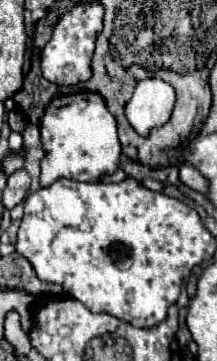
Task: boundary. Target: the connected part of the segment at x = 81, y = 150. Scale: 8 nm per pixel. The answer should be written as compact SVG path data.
M82 90L52 98L40 118L40 138L44 148L40 186L48 186L58 178L100 182L102 176L114 174L120 168L122 146L116 132L116 118L108 112L104 98L96 92Z

